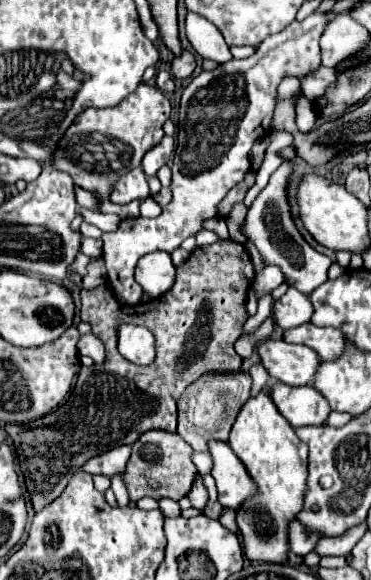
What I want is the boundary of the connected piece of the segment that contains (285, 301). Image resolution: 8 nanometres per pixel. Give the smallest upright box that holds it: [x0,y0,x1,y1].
[273,288,313,328]

